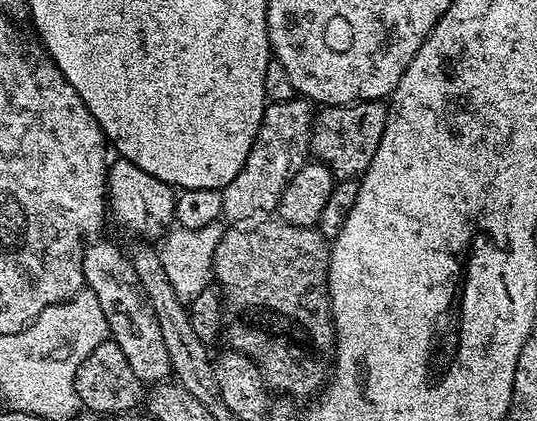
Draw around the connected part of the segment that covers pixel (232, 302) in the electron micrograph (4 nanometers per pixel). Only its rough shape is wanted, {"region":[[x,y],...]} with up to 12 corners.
{"region":[[228,228],[212,257],[223,337],[269,391],[334,370],[329,239]]}

